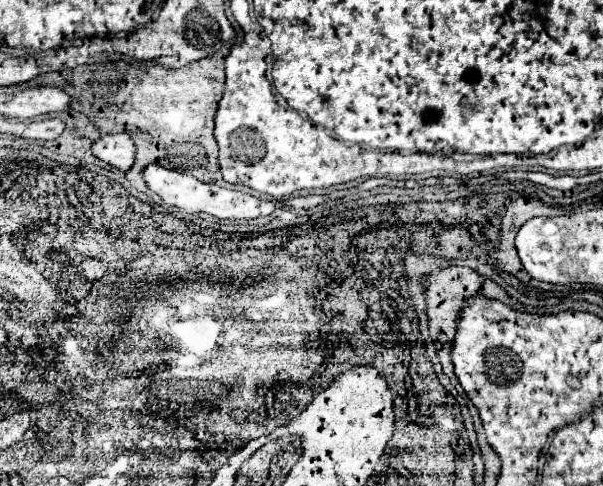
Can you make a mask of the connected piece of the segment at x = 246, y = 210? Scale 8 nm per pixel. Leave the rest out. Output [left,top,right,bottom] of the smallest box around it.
[144,165,322,219]

